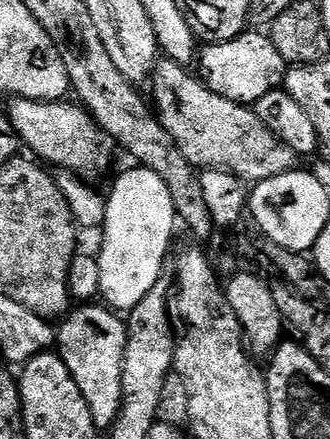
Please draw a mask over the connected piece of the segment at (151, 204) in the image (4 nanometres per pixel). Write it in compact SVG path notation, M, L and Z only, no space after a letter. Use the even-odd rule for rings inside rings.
M142 165L132 169L136 170L126 171L113 184L112 195L107 195L107 210L102 225L104 251L98 254L100 271L103 274L102 298L116 312L132 311L151 290L161 285L160 273L164 270L164 257L172 246L172 233L175 232L176 226L178 227L176 202L172 199L172 190L166 184L164 177L158 172L147 170Z

